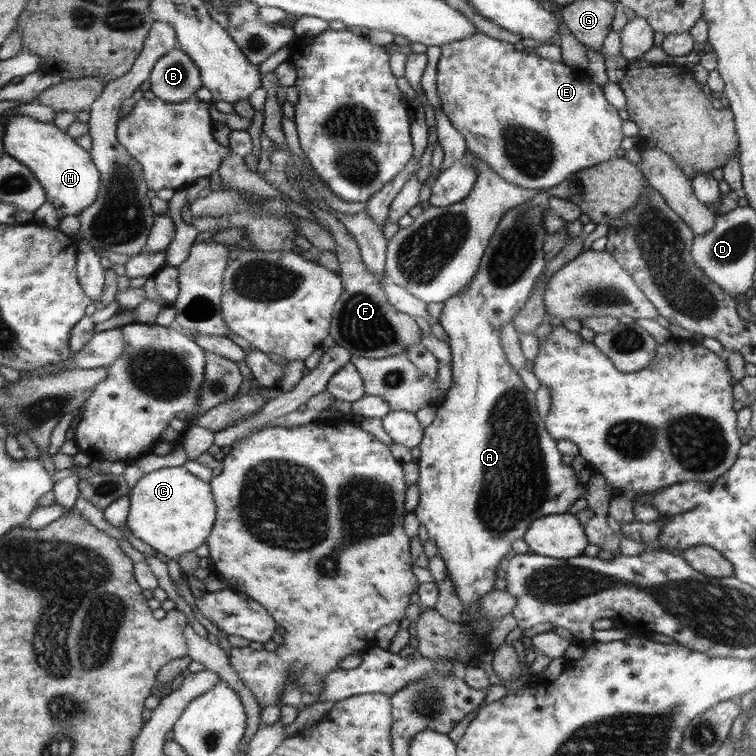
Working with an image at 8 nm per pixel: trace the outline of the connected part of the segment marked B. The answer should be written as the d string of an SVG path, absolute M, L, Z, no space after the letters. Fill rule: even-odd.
M179 48L171 49L161 56L149 79L149 90L154 96L168 103L178 103L195 95L202 83L197 68Z

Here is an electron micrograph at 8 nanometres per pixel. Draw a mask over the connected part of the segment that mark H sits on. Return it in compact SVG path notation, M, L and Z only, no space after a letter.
M11 115L4 120L5 153L25 163L40 180L59 217L76 216L87 208L99 192L100 174L91 153L77 146L67 132L61 132L53 122L44 123L31 116Z

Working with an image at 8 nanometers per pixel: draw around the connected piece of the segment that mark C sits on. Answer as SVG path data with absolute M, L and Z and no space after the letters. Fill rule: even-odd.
M183 466L164 467L144 474L130 489L126 525L134 537L177 562L185 552L205 543L216 522L216 502L210 484L195 478Z

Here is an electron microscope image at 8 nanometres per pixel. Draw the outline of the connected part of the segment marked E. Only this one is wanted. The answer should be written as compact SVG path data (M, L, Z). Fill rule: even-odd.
M477 32L471 37L461 41L449 42L440 48L441 56L437 64L436 94L439 97L440 107L445 118L451 121L453 128L465 140L466 150L475 154L477 158L481 158L495 174L500 175L508 183L513 183L515 186L526 189L548 189L558 186L569 176L577 174L577 172L583 169L603 161L608 161L615 156L615 150L619 148L619 142L623 138L623 134L619 130L621 128L621 120L617 116L617 110L611 104L605 102L602 88L594 84L585 72L574 71L571 67L564 66L562 63L550 62L547 59L540 58L538 55L532 56L531 54L521 53L519 46L516 47Z

